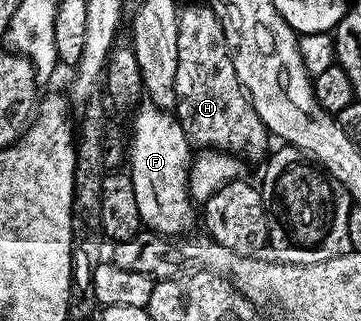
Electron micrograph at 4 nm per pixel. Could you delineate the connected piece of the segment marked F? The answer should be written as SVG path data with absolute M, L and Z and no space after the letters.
M145 103L140 106L132 114L133 117L133 133L131 129L131 136L127 141L127 172L129 178L131 179L131 183L135 187L135 204L139 206L139 215L141 216L142 226L146 230L153 230L154 233L166 234L166 235L185 235L190 232L189 229L193 225L193 220L198 220L199 213L197 213L193 208L195 208L194 202L191 200L189 196L189 167L191 164L191 146L189 143L189 137L183 131L183 127L181 126L180 121L177 120L176 116L172 112L166 111L164 109L157 108L156 105L152 103Z

